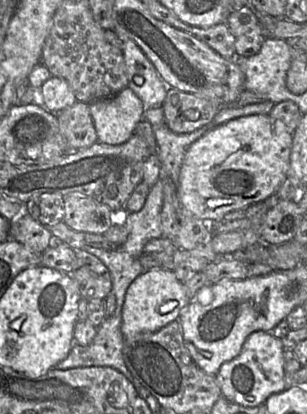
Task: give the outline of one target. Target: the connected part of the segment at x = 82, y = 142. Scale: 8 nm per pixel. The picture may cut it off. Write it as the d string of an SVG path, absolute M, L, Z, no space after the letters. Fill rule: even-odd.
M76 101L56 115L69 151L86 149L98 142L89 104Z

